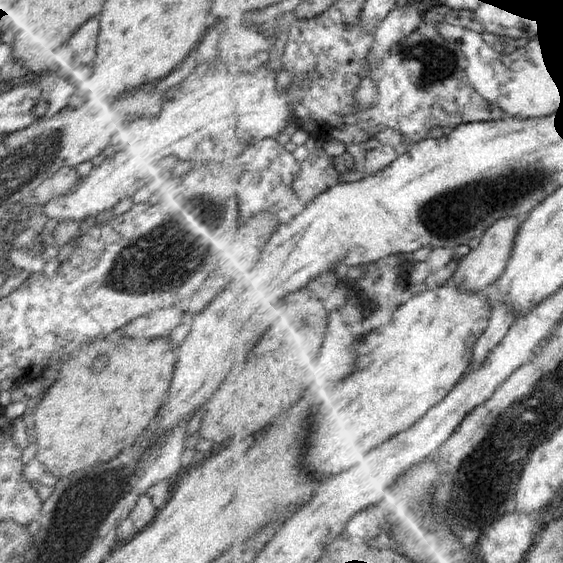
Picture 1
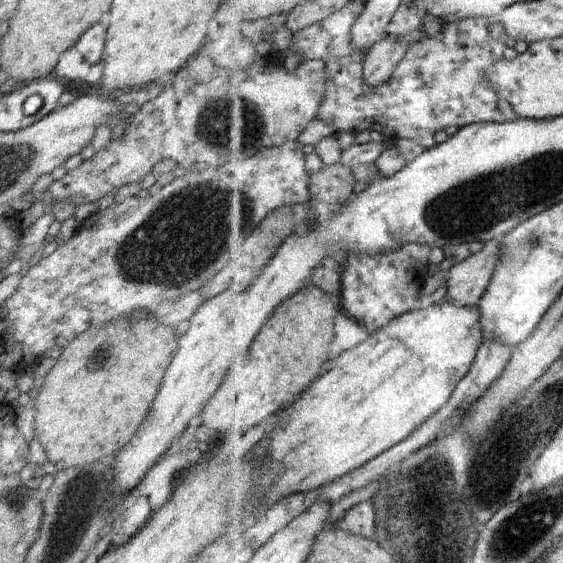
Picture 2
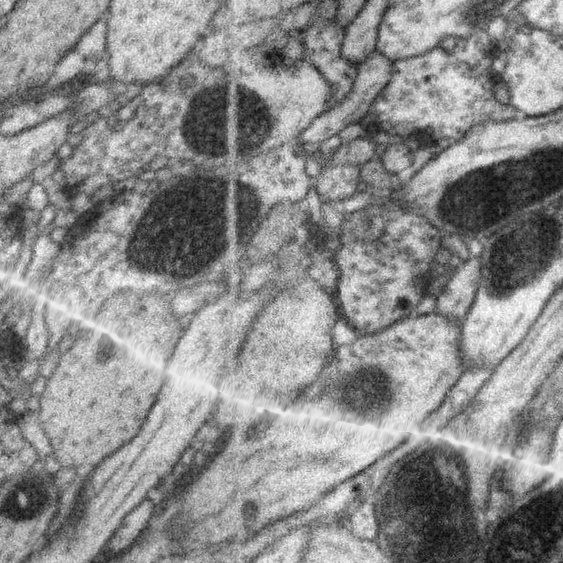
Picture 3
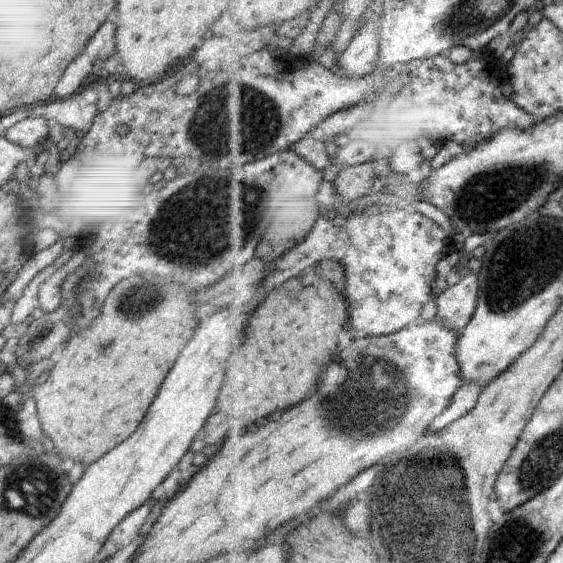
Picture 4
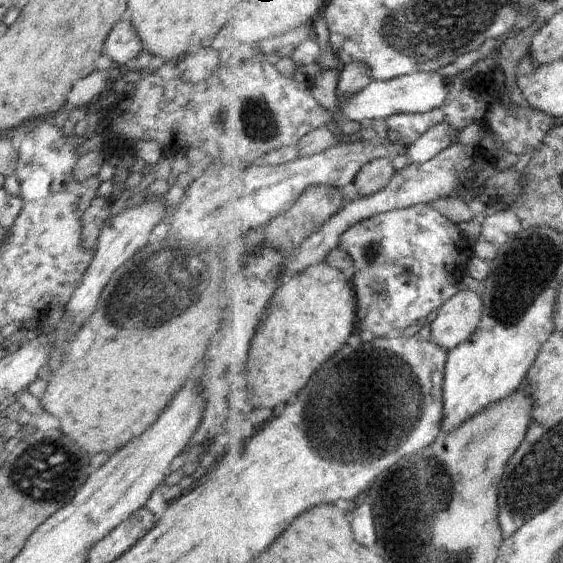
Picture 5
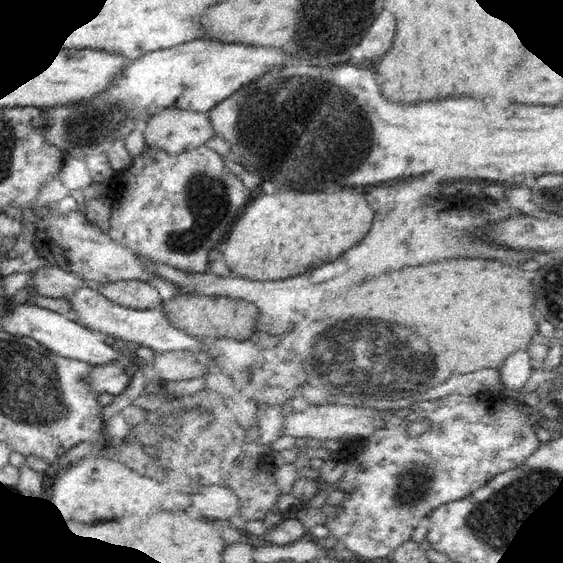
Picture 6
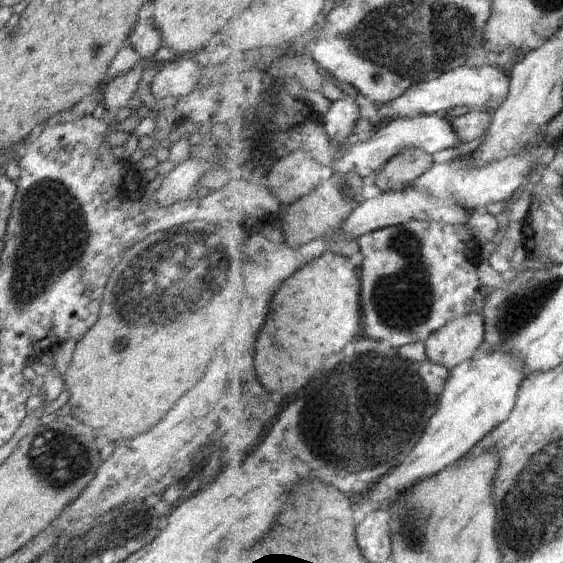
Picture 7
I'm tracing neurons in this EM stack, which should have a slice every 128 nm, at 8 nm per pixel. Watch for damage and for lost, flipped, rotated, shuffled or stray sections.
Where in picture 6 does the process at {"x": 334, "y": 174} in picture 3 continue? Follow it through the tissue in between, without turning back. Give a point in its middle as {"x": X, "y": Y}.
{"x": 133, "y": 292}

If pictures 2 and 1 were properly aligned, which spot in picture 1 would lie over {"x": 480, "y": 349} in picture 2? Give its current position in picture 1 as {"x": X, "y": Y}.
{"x": 477, "y": 346}

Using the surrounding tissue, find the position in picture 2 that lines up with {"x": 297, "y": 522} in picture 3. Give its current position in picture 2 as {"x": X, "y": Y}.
{"x": 294, "y": 521}

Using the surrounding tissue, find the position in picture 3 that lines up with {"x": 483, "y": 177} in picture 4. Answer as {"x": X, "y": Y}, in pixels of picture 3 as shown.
{"x": 480, "y": 176}

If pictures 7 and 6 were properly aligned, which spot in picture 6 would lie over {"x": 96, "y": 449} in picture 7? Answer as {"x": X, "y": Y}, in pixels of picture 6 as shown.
{"x": 531, "y": 276}

